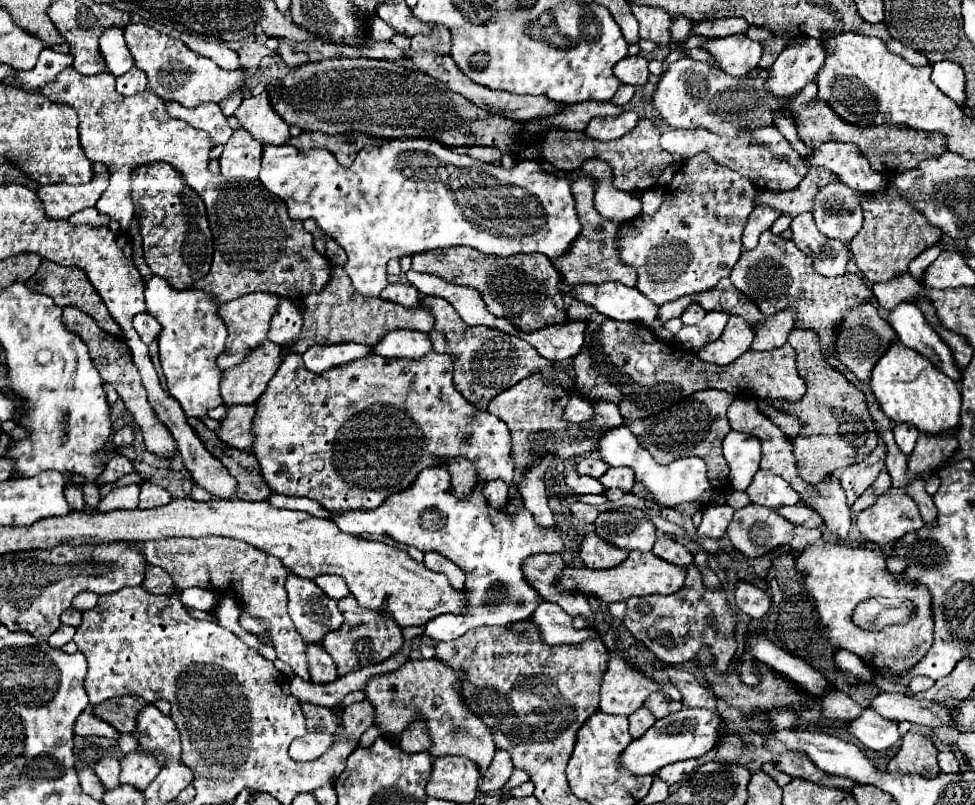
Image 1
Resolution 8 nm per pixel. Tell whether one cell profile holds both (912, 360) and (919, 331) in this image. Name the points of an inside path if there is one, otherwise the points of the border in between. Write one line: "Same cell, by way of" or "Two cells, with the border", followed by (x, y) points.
Two cells, with the border (898, 340), (903, 345), (916, 349), (925, 357), (928, 357), (939, 369), (943, 370), (947, 377), (956, 380)

